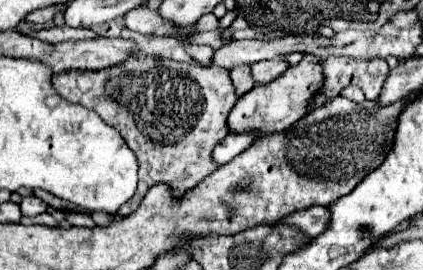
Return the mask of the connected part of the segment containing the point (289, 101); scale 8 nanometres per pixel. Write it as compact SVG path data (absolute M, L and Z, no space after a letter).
M304 55L302 61L294 67L288 67L284 75L280 75L270 83L256 85L252 91L248 91L238 99L232 113L228 115L230 131L242 133L244 129L260 129L260 137L268 133L284 131L308 113L312 99L320 93L322 87L324 87L324 73L320 59L314 55Z

